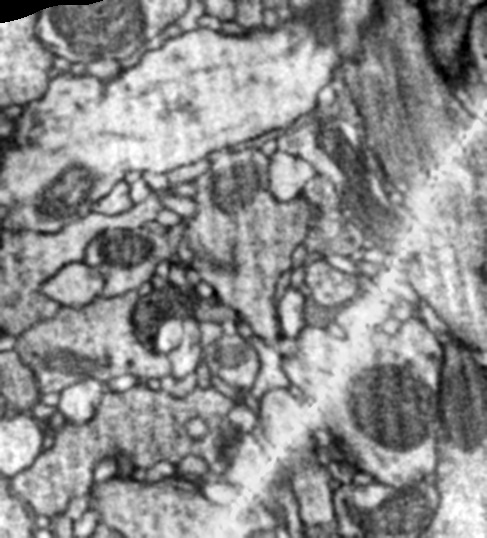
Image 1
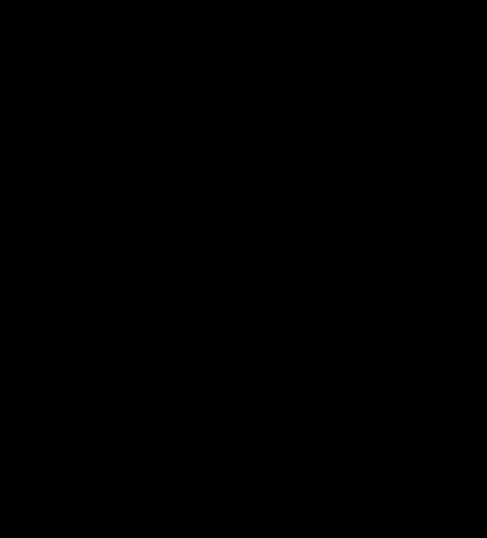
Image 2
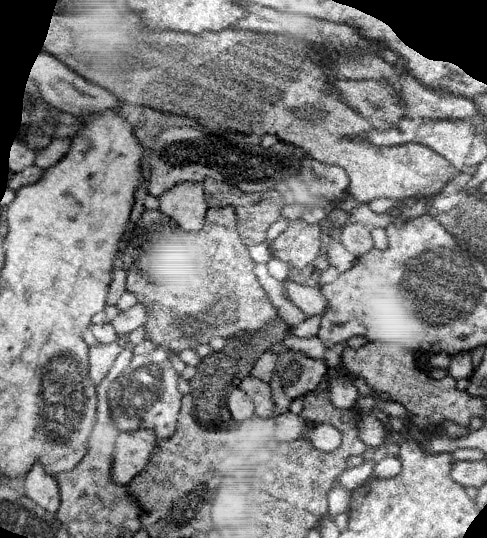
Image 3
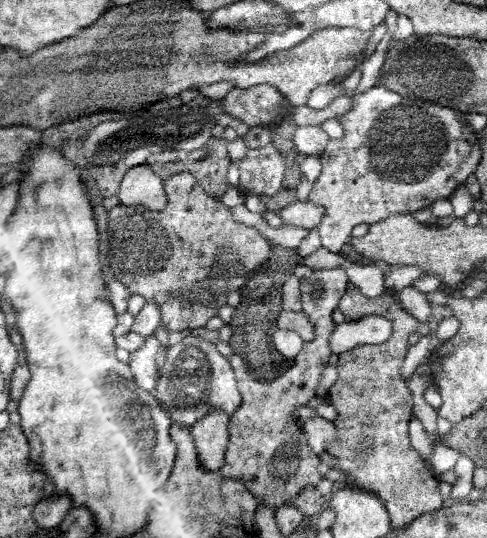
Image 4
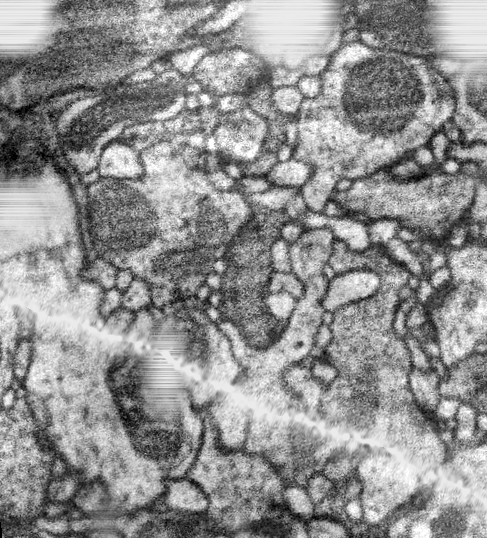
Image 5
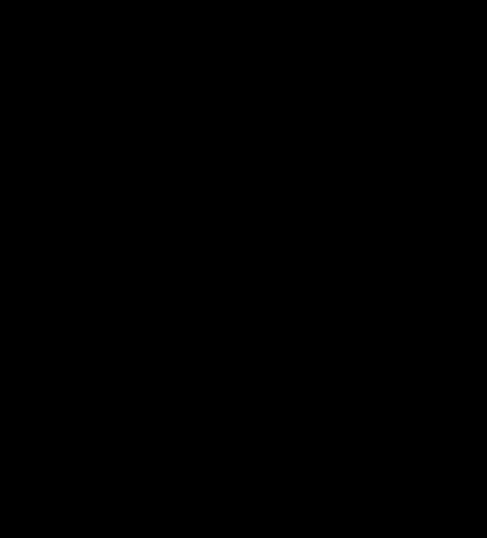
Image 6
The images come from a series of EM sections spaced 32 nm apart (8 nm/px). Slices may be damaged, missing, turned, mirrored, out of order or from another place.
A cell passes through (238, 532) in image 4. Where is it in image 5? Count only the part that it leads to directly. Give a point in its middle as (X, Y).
(243, 491)

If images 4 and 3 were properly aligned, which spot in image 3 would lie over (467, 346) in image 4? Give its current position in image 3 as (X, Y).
(397, 495)

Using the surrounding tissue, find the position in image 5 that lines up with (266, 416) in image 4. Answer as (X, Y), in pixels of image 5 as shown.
(263, 381)

